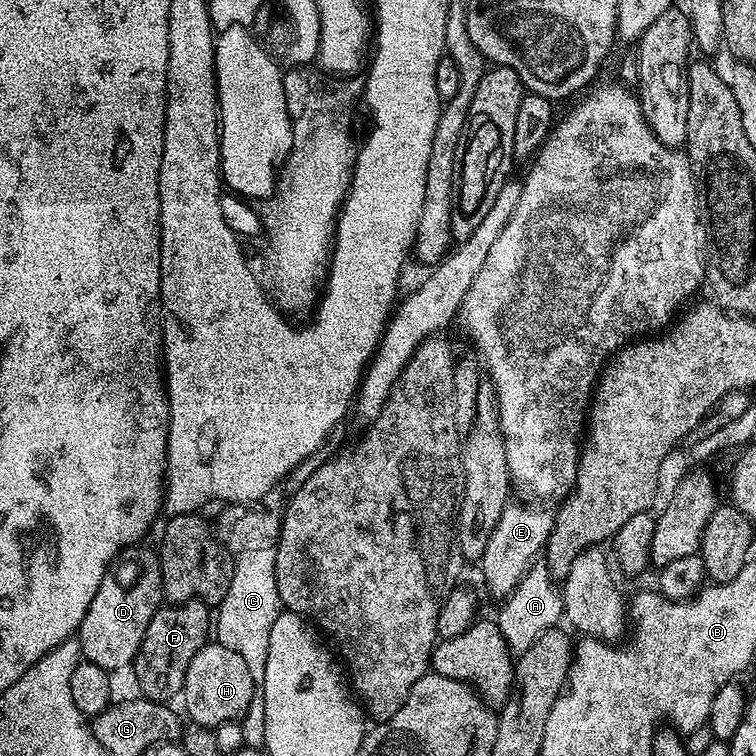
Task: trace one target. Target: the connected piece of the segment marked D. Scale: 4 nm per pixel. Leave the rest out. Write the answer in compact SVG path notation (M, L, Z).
M155 551L144 552L140 556L140 573L129 588L119 588L116 584L105 582L101 584L98 594L94 594L90 610L86 610L86 618L82 618L80 623L78 639L81 657L94 662L94 666L109 670L131 664L142 646L142 638L146 638L150 618L154 618L164 603L160 557Z

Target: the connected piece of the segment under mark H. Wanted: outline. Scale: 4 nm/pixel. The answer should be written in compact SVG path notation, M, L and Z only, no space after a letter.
M209 642L198 650L198 654L194 654L194 662L190 662L186 670L182 701L191 723L215 729L219 724L243 718L257 694L258 682L250 678L250 669L242 654L234 654L234 650L218 642Z

